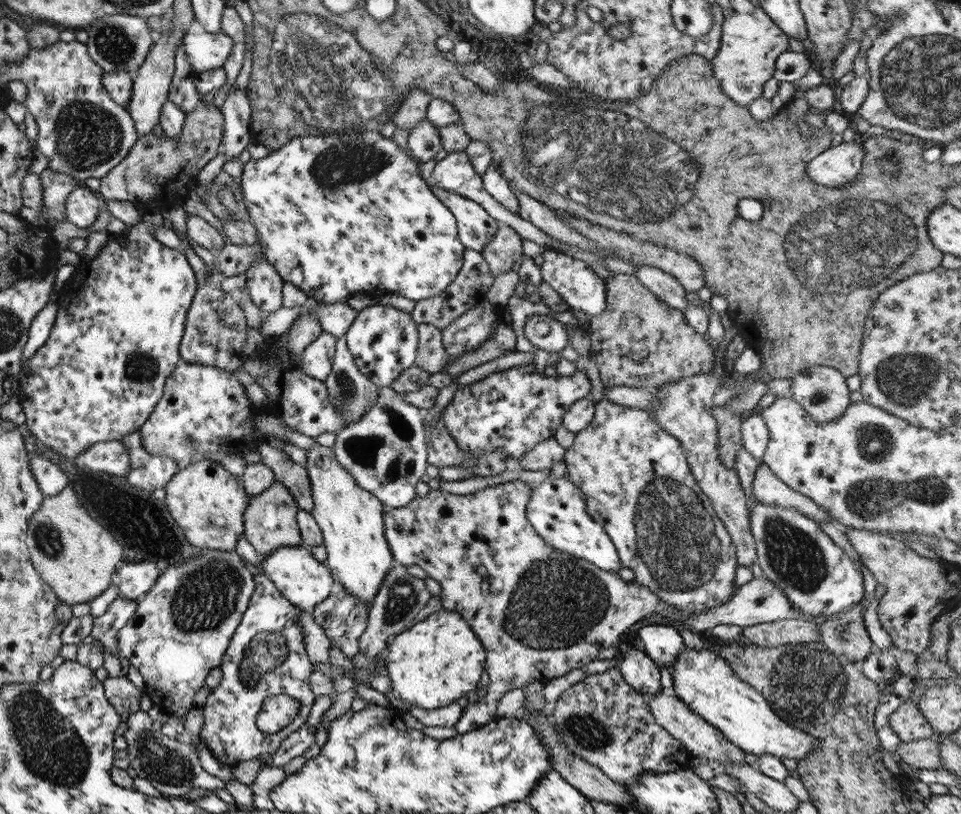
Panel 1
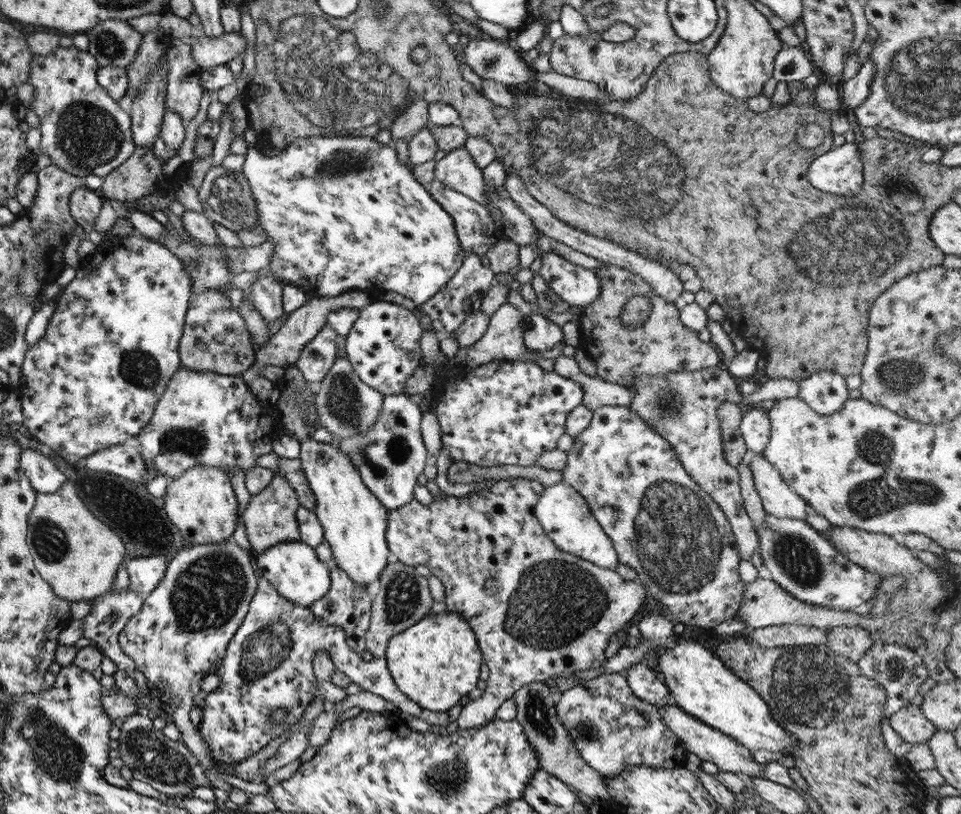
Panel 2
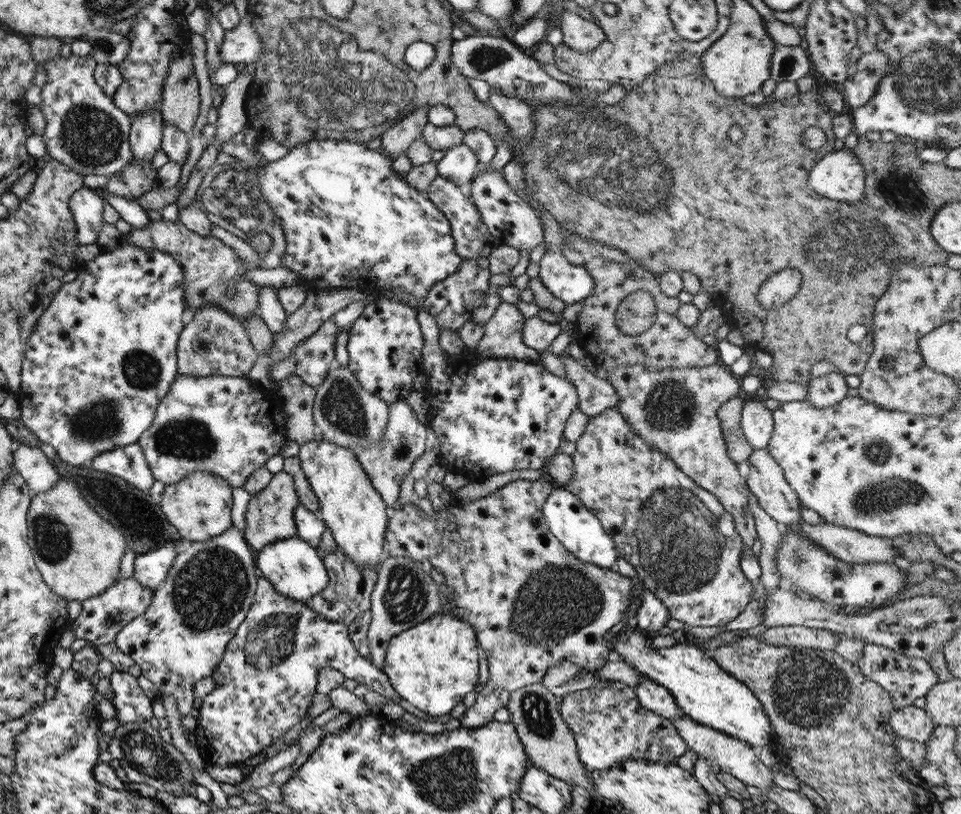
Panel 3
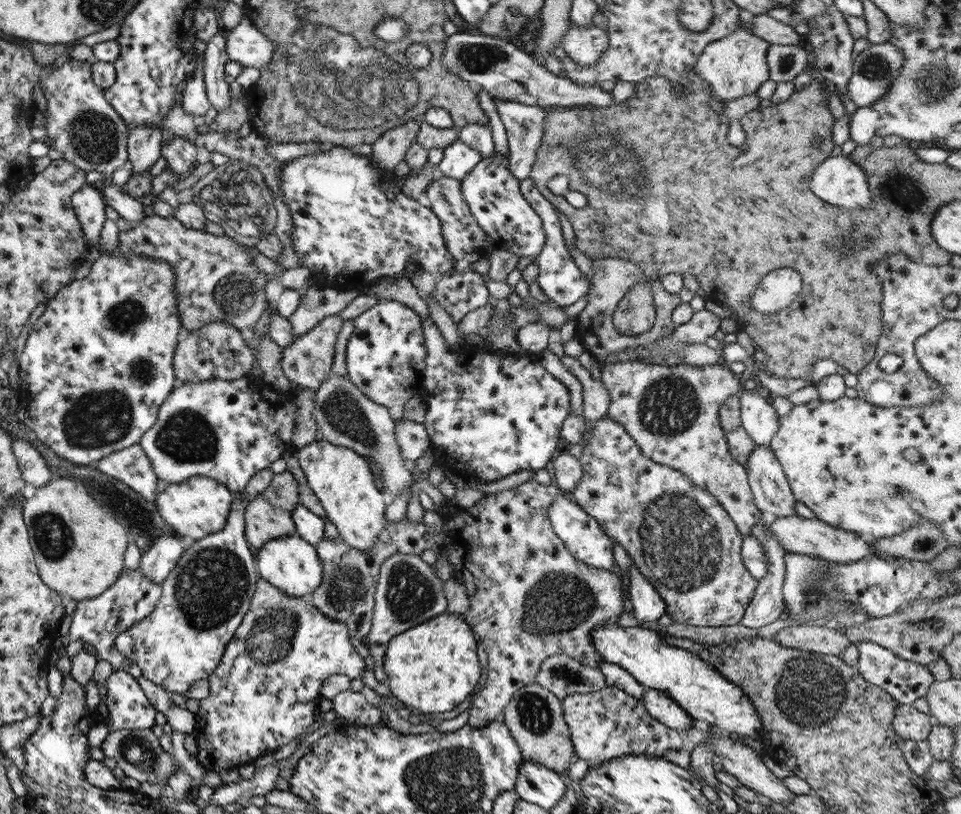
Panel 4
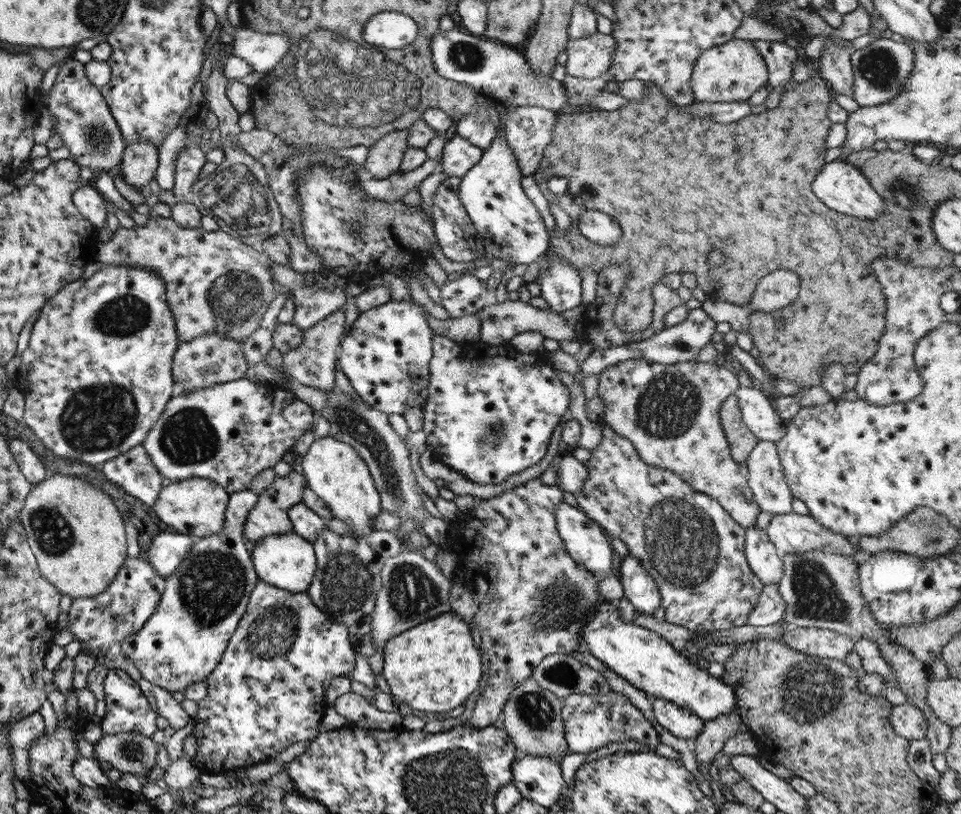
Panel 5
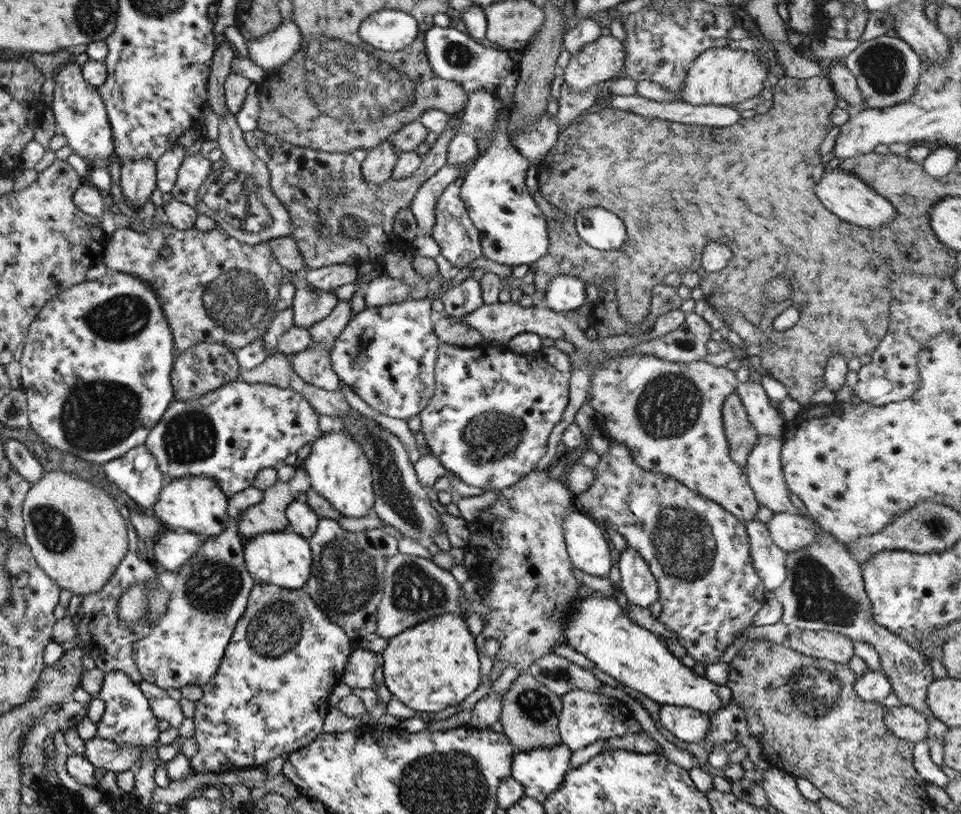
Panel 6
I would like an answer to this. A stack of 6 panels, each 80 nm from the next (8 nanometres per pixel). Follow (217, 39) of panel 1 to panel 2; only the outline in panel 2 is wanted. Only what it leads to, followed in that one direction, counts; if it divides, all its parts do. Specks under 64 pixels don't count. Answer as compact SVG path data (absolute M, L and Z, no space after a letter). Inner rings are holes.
M191 24L190 29L190 38L185 42L190 44L193 62L201 70L225 65L229 59L242 56L245 52L247 40L241 35L240 30L237 33L224 32L217 38L207 38L201 26Z

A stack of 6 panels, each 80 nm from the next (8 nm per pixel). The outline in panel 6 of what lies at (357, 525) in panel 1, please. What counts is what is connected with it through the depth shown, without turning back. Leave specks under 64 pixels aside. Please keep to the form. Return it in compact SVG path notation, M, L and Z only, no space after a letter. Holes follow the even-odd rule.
M333 429L328 434L322 434L317 437L310 445L309 454L303 462L303 470L310 480L310 488L319 496L340 512L342 516L350 516L351 518L359 518L365 516L367 510L373 506L372 478L370 473L369 461L365 458L363 449L357 442L347 436L345 432L337 432Z

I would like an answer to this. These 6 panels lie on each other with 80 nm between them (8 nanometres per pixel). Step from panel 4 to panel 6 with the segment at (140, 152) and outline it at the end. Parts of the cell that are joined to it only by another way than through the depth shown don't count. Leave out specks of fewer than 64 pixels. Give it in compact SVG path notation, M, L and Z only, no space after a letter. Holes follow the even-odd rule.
M143 158L137 161L118 160L118 163L121 195L139 209L156 189L156 162Z

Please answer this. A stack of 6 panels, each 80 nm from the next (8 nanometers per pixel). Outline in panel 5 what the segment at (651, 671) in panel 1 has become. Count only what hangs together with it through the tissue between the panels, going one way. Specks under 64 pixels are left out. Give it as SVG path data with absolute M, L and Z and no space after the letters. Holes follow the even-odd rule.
M649 698L649 700L657 724L673 736L695 738L702 731L704 721L693 715L693 712L663 699Z

